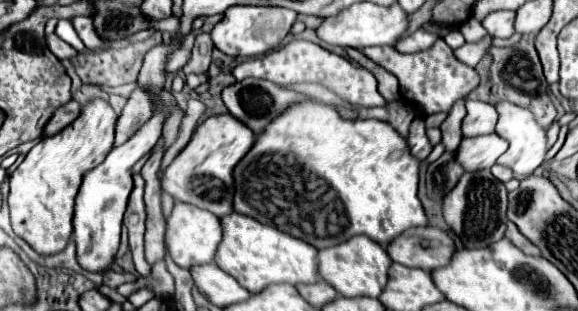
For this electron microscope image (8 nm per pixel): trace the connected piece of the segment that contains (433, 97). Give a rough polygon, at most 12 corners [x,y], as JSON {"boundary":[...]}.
{"boundary":[[442,38],[400,54],[364,48],[426,114],[448,112],[480,84]]}

